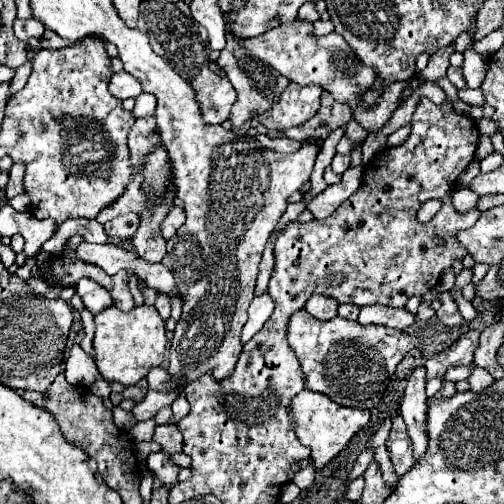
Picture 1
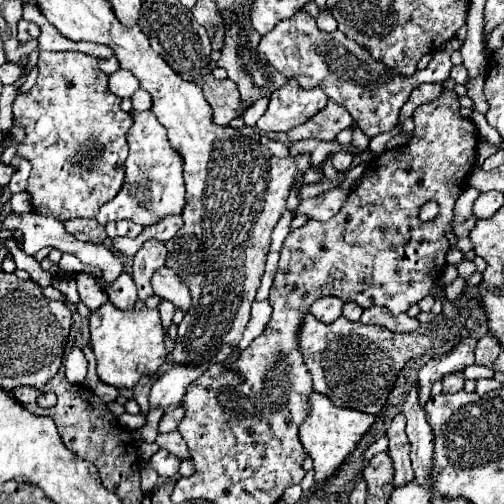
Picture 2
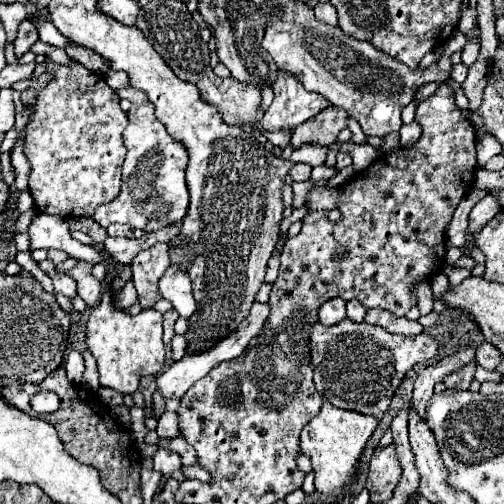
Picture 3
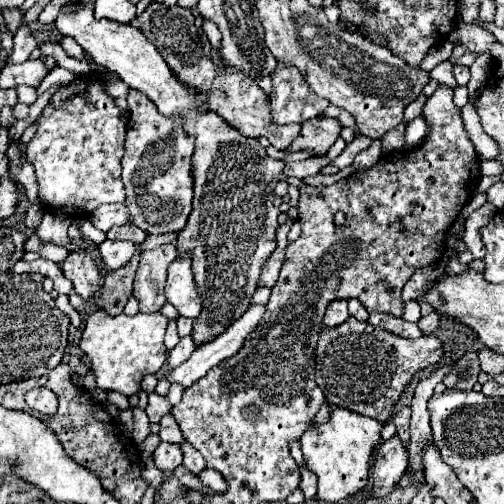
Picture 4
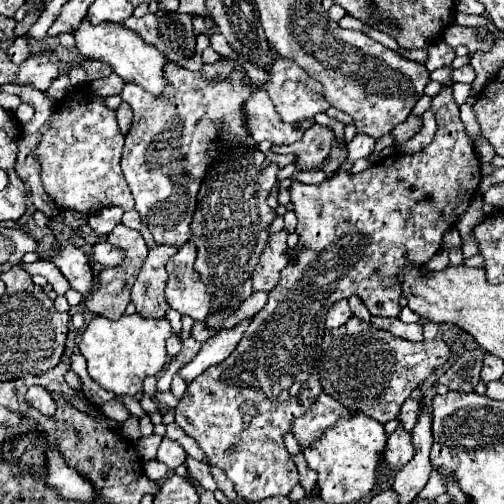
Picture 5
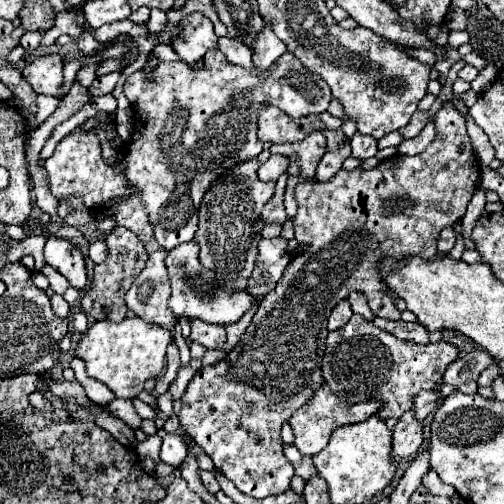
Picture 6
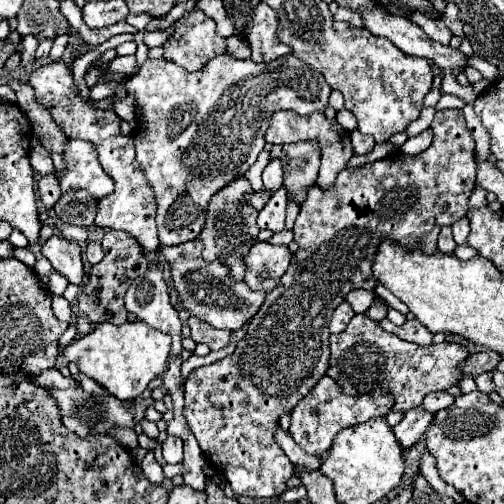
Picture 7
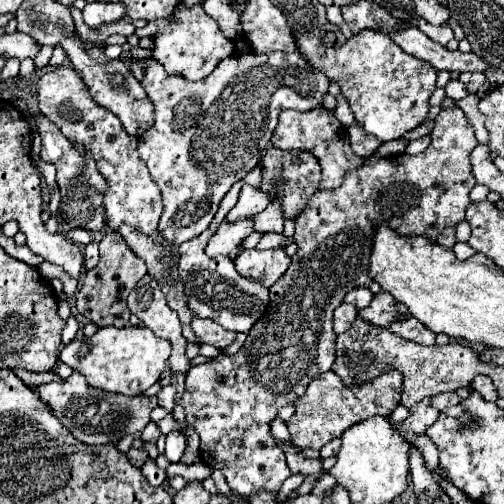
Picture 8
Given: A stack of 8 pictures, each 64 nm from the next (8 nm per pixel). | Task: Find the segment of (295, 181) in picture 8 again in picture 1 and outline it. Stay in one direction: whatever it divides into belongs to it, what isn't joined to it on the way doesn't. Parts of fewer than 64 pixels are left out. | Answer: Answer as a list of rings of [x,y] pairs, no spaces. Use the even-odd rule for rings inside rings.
[[[324,92],[322,106],[316,112],[316,116],[306,120],[300,126],[288,128],[284,132],[284,136],[292,138],[292,140],[308,140],[308,138],[324,140],[332,130],[344,128],[350,120],[352,120],[352,108],[348,108],[348,104],[340,104],[328,92]]]

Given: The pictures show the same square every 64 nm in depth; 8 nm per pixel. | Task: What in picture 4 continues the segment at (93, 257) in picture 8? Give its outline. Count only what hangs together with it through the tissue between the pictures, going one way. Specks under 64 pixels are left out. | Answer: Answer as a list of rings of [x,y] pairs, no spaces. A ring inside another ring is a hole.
[[[104,240],[98,246],[100,258],[110,270],[124,266],[132,258],[134,250],[136,250],[136,246],[132,242],[116,242],[116,240]]]

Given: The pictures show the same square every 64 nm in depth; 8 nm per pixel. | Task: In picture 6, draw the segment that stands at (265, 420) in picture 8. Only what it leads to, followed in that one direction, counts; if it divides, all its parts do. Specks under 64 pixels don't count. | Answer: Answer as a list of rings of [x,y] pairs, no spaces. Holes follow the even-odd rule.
[[[444,104],[434,116],[434,126],[434,142],[418,156],[394,154],[370,170],[340,170],[330,182],[304,182],[296,186],[298,214],[294,218],[294,232],[300,246],[298,254],[288,264],[276,288],[262,298],[236,348],[222,362],[200,368],[190,380],[182,396],[178,418],[184,430],[212,458],[216,470],[234,482],[242,494],[266,498],[290,490],[294,468],[282,452],[280,428],[282,422],[306,404],[324,382],[322,356],[328,334],[326,322],[332,308],[352,290],[358,290],[368,296],[374,316],[400,320],[400,312],[394,306],[396,294],[388,290],[380,278],[378,260],[382,256],[394,256],[396,260],[408,256],[422,256],[426,260],[434,258],[440,230],[454,226],[466,214],[466,206],[478,188],[480,166],[470,136],[466,134],[464,116],[452,104]]]

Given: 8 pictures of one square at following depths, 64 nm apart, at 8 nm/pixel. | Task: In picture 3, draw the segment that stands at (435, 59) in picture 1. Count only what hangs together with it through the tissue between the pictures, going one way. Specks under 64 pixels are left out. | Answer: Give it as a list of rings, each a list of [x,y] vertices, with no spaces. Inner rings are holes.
[[[288,4],[280,8],[280,12],[272,8],[270,16],[264,48],[270,52],[278,68],[294,74],[306,90],[322,94],[332,106],[344,108],[348,116],[358,120],[366,136],[386,136],[390,132],[398,132],[402,126],[400,110],[414,100],[420,86],[428,82],[446,82],[452,68],[450,54],[462,50],[466,44],[464,34],[456,32],[434,66],[426,70],[410,70],[400,60],[372,48],[372,44],[344,34],[338,26],[320,24],[308,4]]]

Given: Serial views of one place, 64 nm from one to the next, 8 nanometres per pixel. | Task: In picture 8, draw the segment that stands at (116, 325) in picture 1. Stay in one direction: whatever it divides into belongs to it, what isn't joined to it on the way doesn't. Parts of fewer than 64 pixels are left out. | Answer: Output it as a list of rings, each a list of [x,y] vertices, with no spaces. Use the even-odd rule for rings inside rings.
[[[146,326],[134,328],[100,328],[92,338],[78,338],[66,344],[60,350],[60,360],[68,364],[72,370],[84,374],[92,388],[100,388],[106,392],[120,392],[126,396],[136,396],[146,392],[152,384],[156,384],[166,370],[166,360],[170,356],[170,344],[164,338],[158,338]]]

